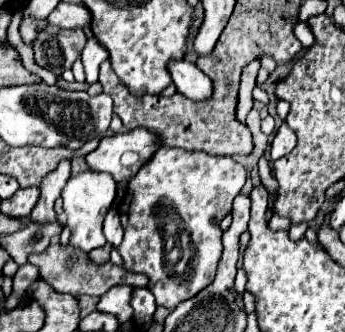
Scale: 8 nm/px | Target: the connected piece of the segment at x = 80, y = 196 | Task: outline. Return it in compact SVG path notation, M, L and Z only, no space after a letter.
M86 170L86 172L80 172L80 174L68 178L68 182L62 190L62 200L64 200L64 212L68 216L66 226L72 230L72 238L70 238L72 246L76 246L84 252L90 252L90 250L102 248L106 244L106 238L102 234L102 222L104 222L104 216L106 216L114 196L116 196L116 182L108 174Z

